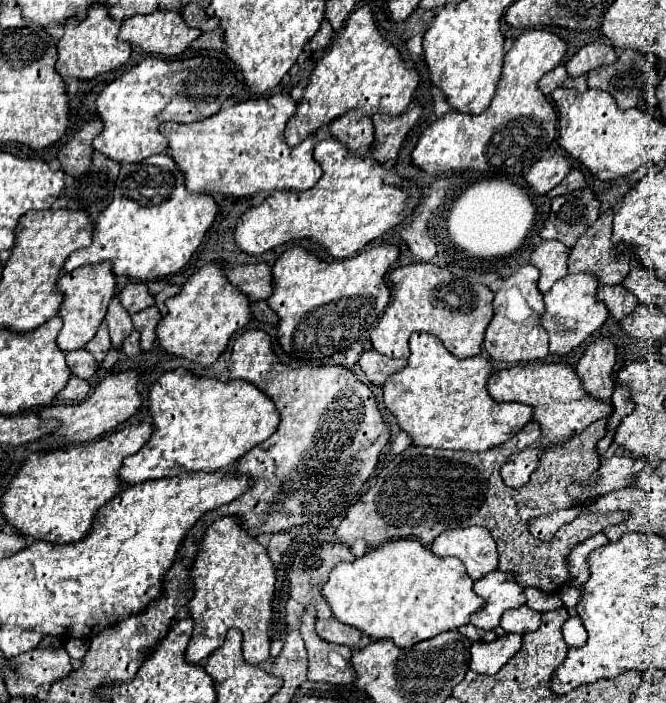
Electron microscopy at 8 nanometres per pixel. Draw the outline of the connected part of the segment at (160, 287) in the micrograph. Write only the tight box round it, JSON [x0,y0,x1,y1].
[149,281,181,315]

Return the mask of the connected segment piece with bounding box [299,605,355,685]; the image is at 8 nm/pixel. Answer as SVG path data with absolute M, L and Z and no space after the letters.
M305 607L301 617L301 637L309 655L309 681L325 681L337 685L349 685L355 681L355 671L350 665L351 647L347 645L329 645L321 641L315 633L315 609Z

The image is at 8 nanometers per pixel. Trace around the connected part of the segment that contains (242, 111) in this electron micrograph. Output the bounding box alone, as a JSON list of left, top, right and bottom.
[161,91,321,197]

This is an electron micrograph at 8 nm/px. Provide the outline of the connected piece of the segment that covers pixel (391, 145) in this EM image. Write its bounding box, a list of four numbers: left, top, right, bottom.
[373,103,423,163]

